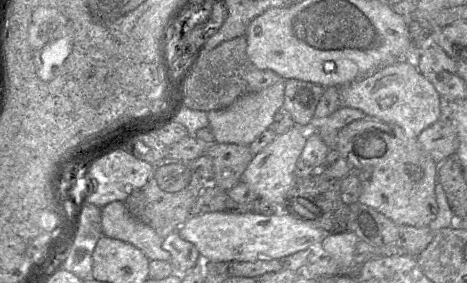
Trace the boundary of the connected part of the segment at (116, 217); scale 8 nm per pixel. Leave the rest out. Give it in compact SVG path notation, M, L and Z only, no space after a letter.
M114 201L101 208L103 235L121 240L141 250L149 260L170 262L161 238L150 226L130 215L124 202Z

